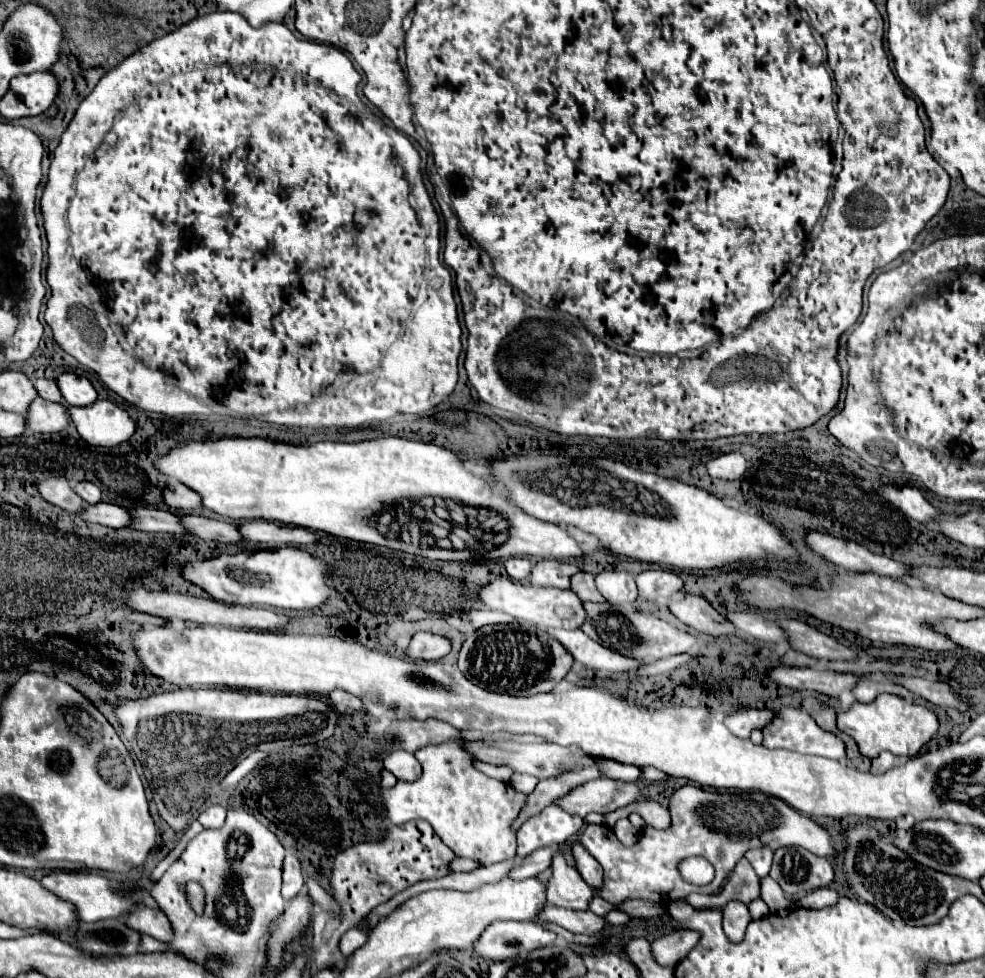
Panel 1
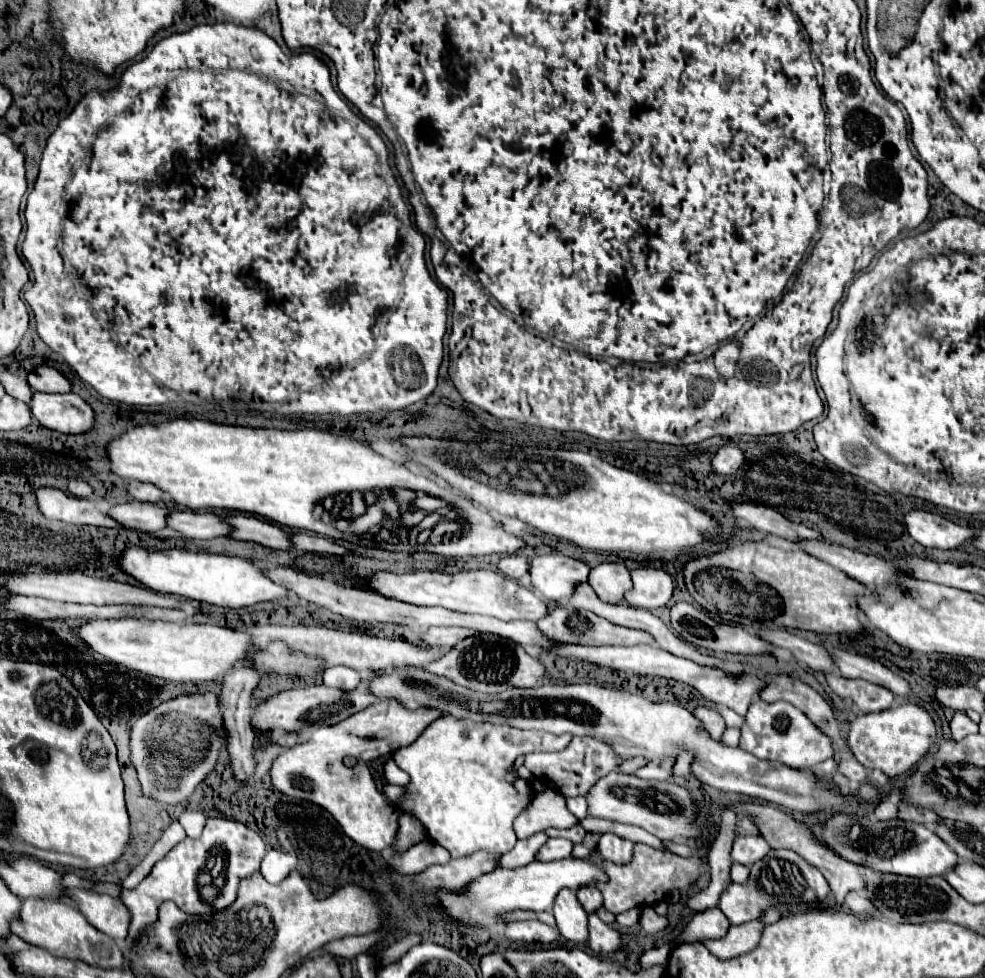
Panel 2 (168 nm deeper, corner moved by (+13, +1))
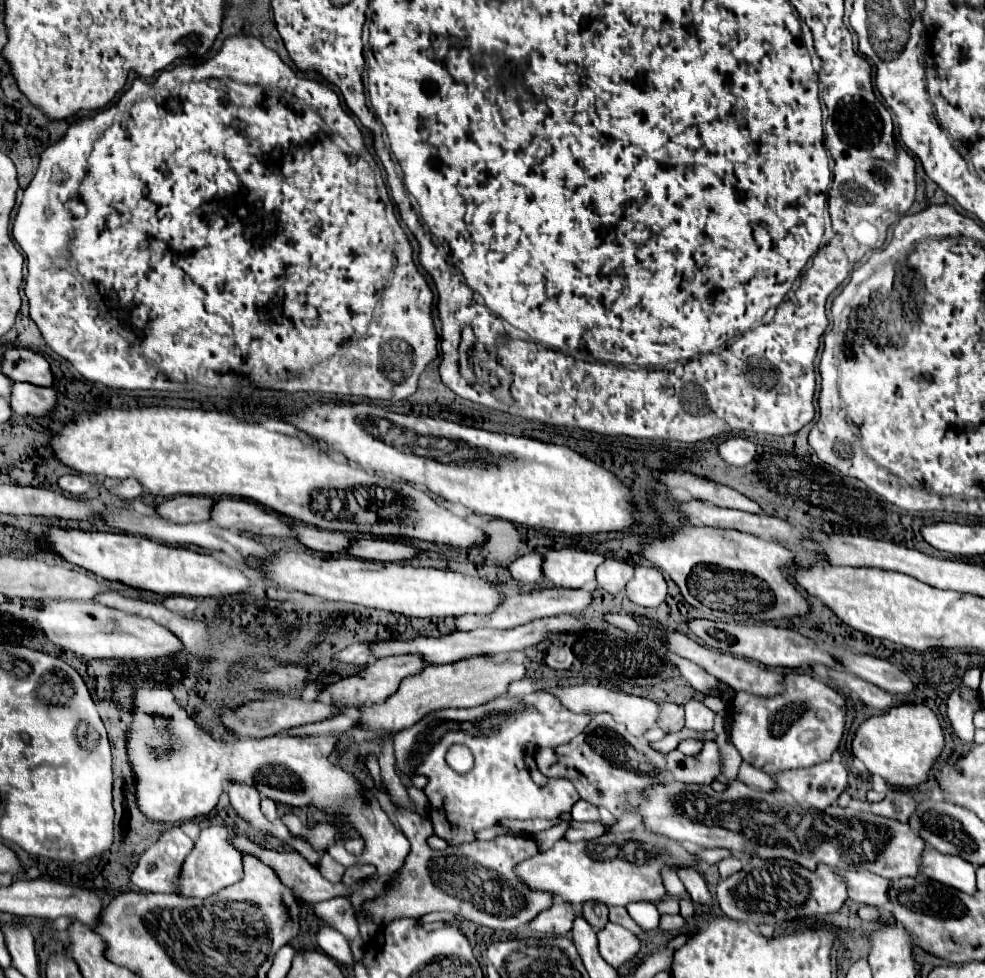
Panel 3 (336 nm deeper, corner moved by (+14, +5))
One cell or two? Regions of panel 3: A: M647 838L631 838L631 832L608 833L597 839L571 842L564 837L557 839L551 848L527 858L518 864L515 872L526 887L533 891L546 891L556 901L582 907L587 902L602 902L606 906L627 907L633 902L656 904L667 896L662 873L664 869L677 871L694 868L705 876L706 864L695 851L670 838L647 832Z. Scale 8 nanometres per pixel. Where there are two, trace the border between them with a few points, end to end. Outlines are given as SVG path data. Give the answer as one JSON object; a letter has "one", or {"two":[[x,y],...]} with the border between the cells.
{"A":"one"}

